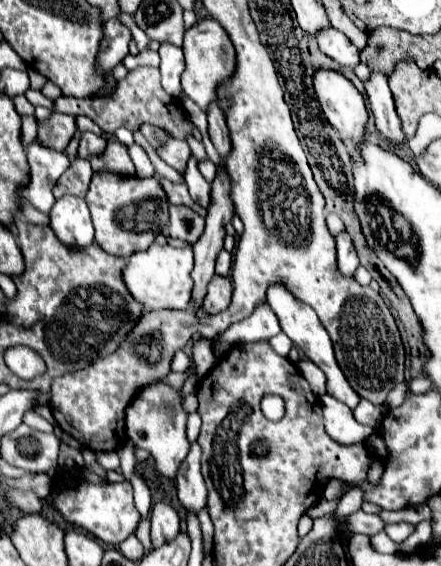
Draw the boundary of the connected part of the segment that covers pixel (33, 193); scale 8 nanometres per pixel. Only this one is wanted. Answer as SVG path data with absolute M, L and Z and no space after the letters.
M33 140L29 144L27 158L31 166L31 182L27 190L21 190L21 194L37 210L49 214L55 202L51 190L59 176L69 168L69 158L65 156L65 152L43 146L39 140Z

